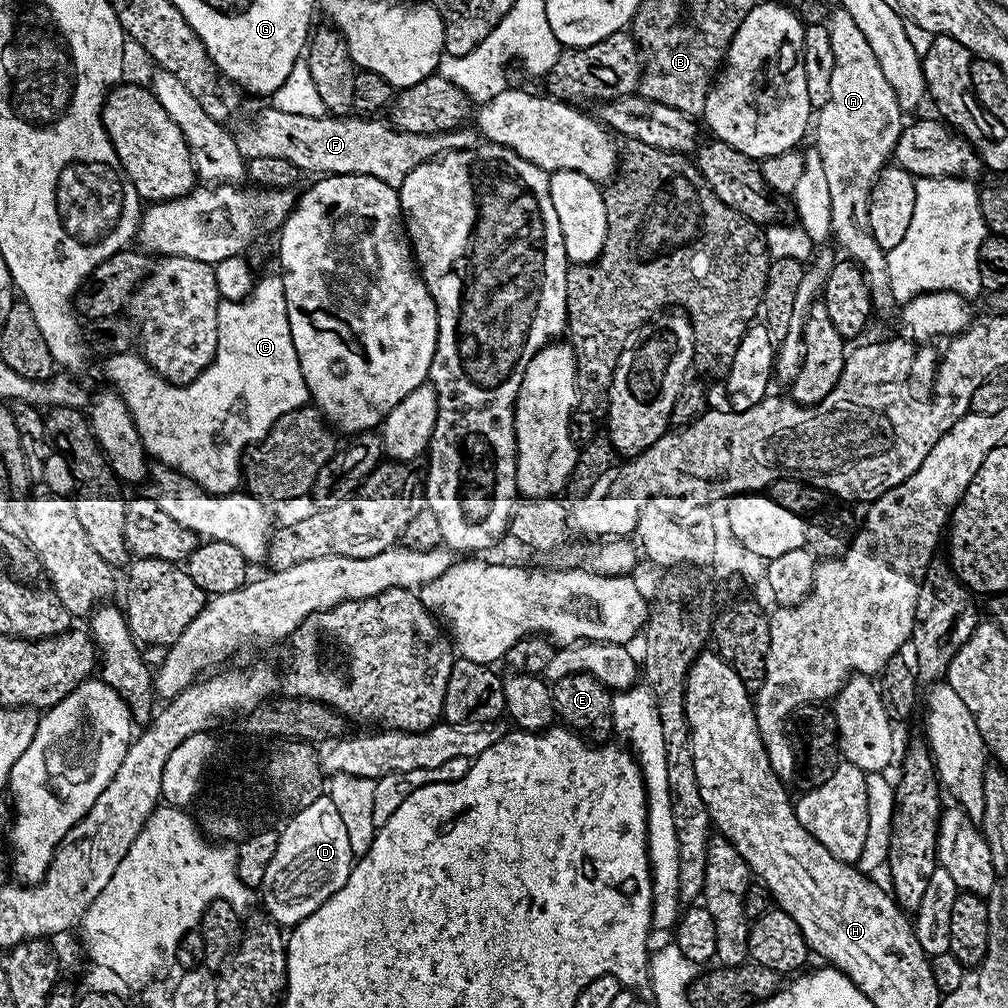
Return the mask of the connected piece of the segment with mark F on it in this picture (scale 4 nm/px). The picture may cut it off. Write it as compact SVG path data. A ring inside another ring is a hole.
M265 106L249 124L240 124L234 128L236 137L236 145L241 154L248 160L254 158L286 158L286 162L294 162L294 166L300 168L301 173L320 172L316 174L331 174L333 176L369 176L370 178L378 178L382 182L386 182L390 187L399 190L402 182L406 182L406 174L410 174L410 170L414 170L414 166L422 166L422 162L426 162L433 155L431 144L434 143L433 137L426 134L410 134L392 127L391 123L384 118L365 118L359 114L325 114L322 116L311 116L310 114L286 114L286 110L278 110L271 106Z

